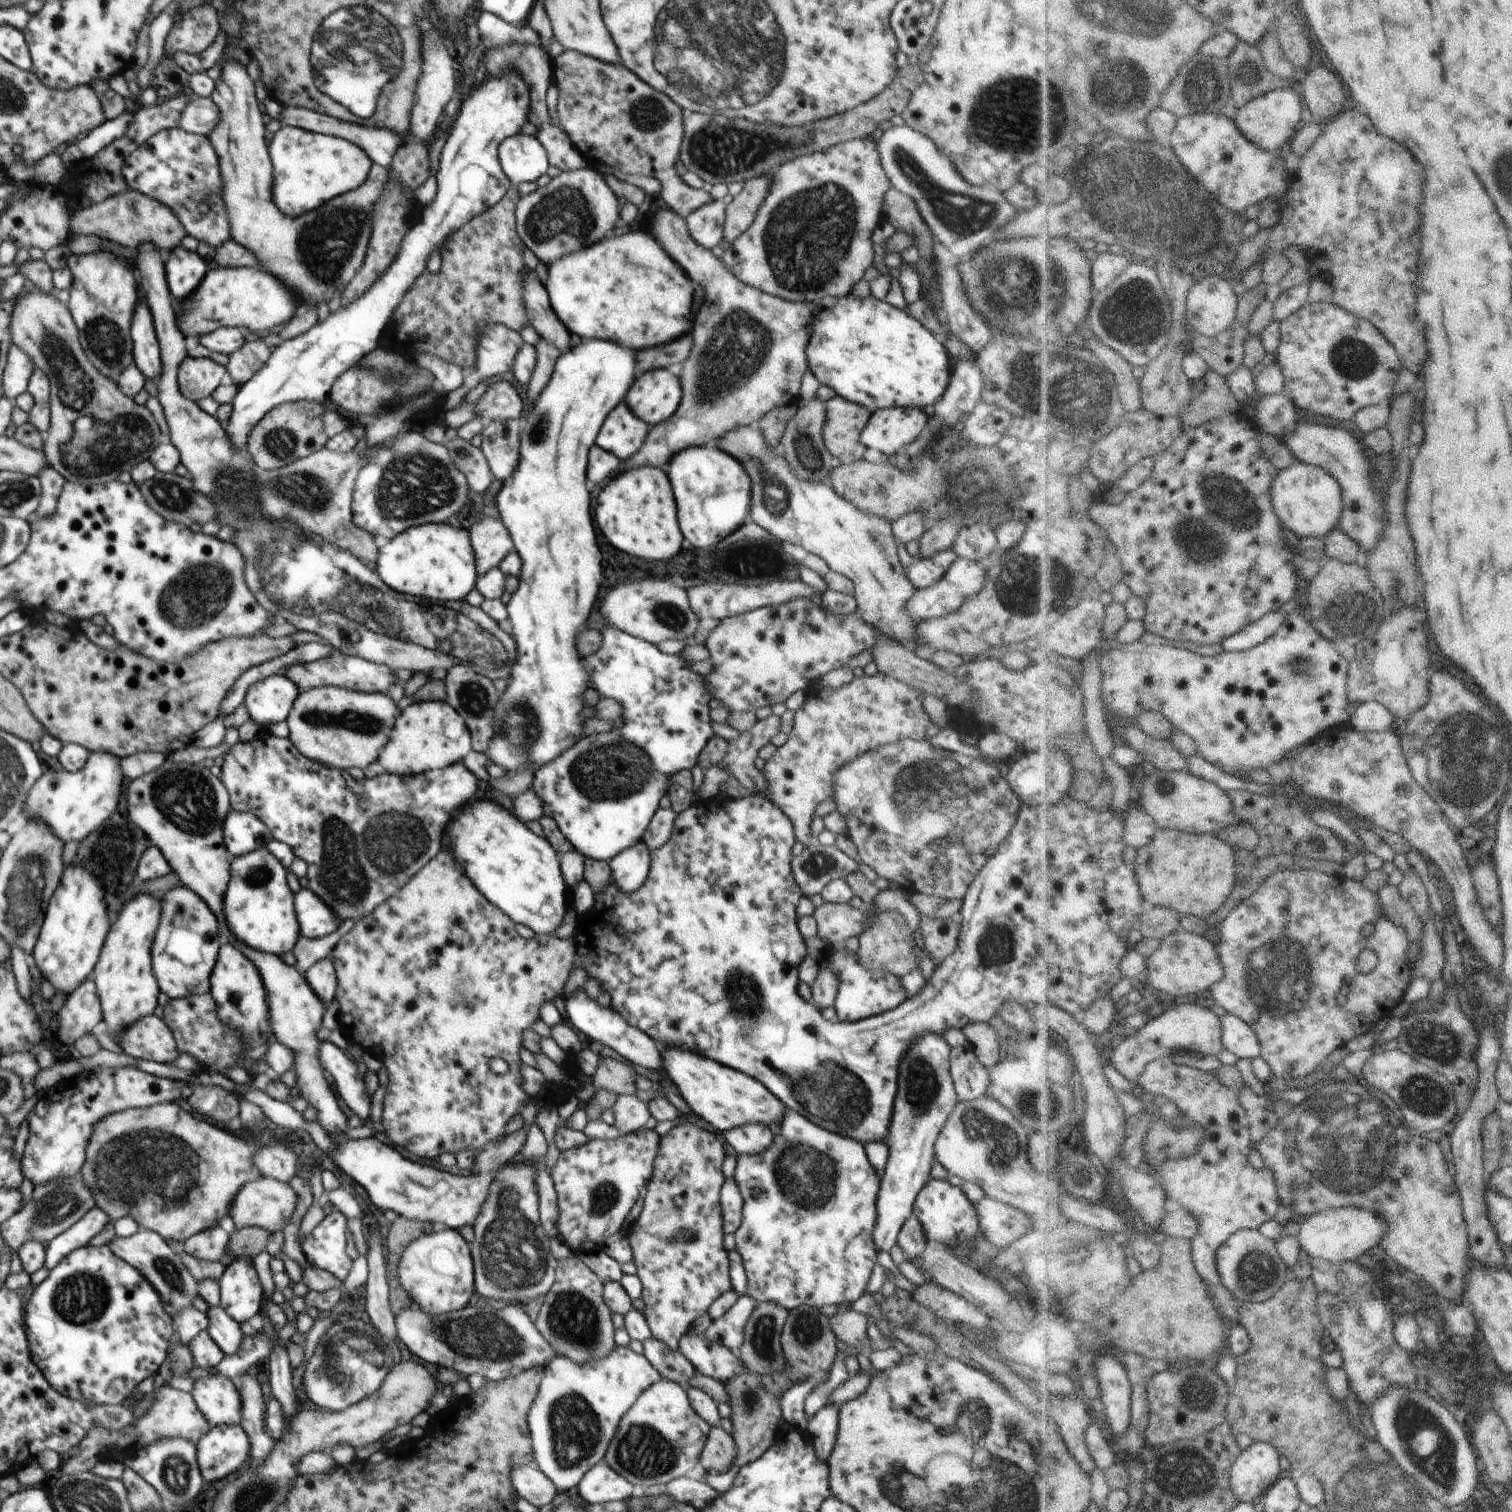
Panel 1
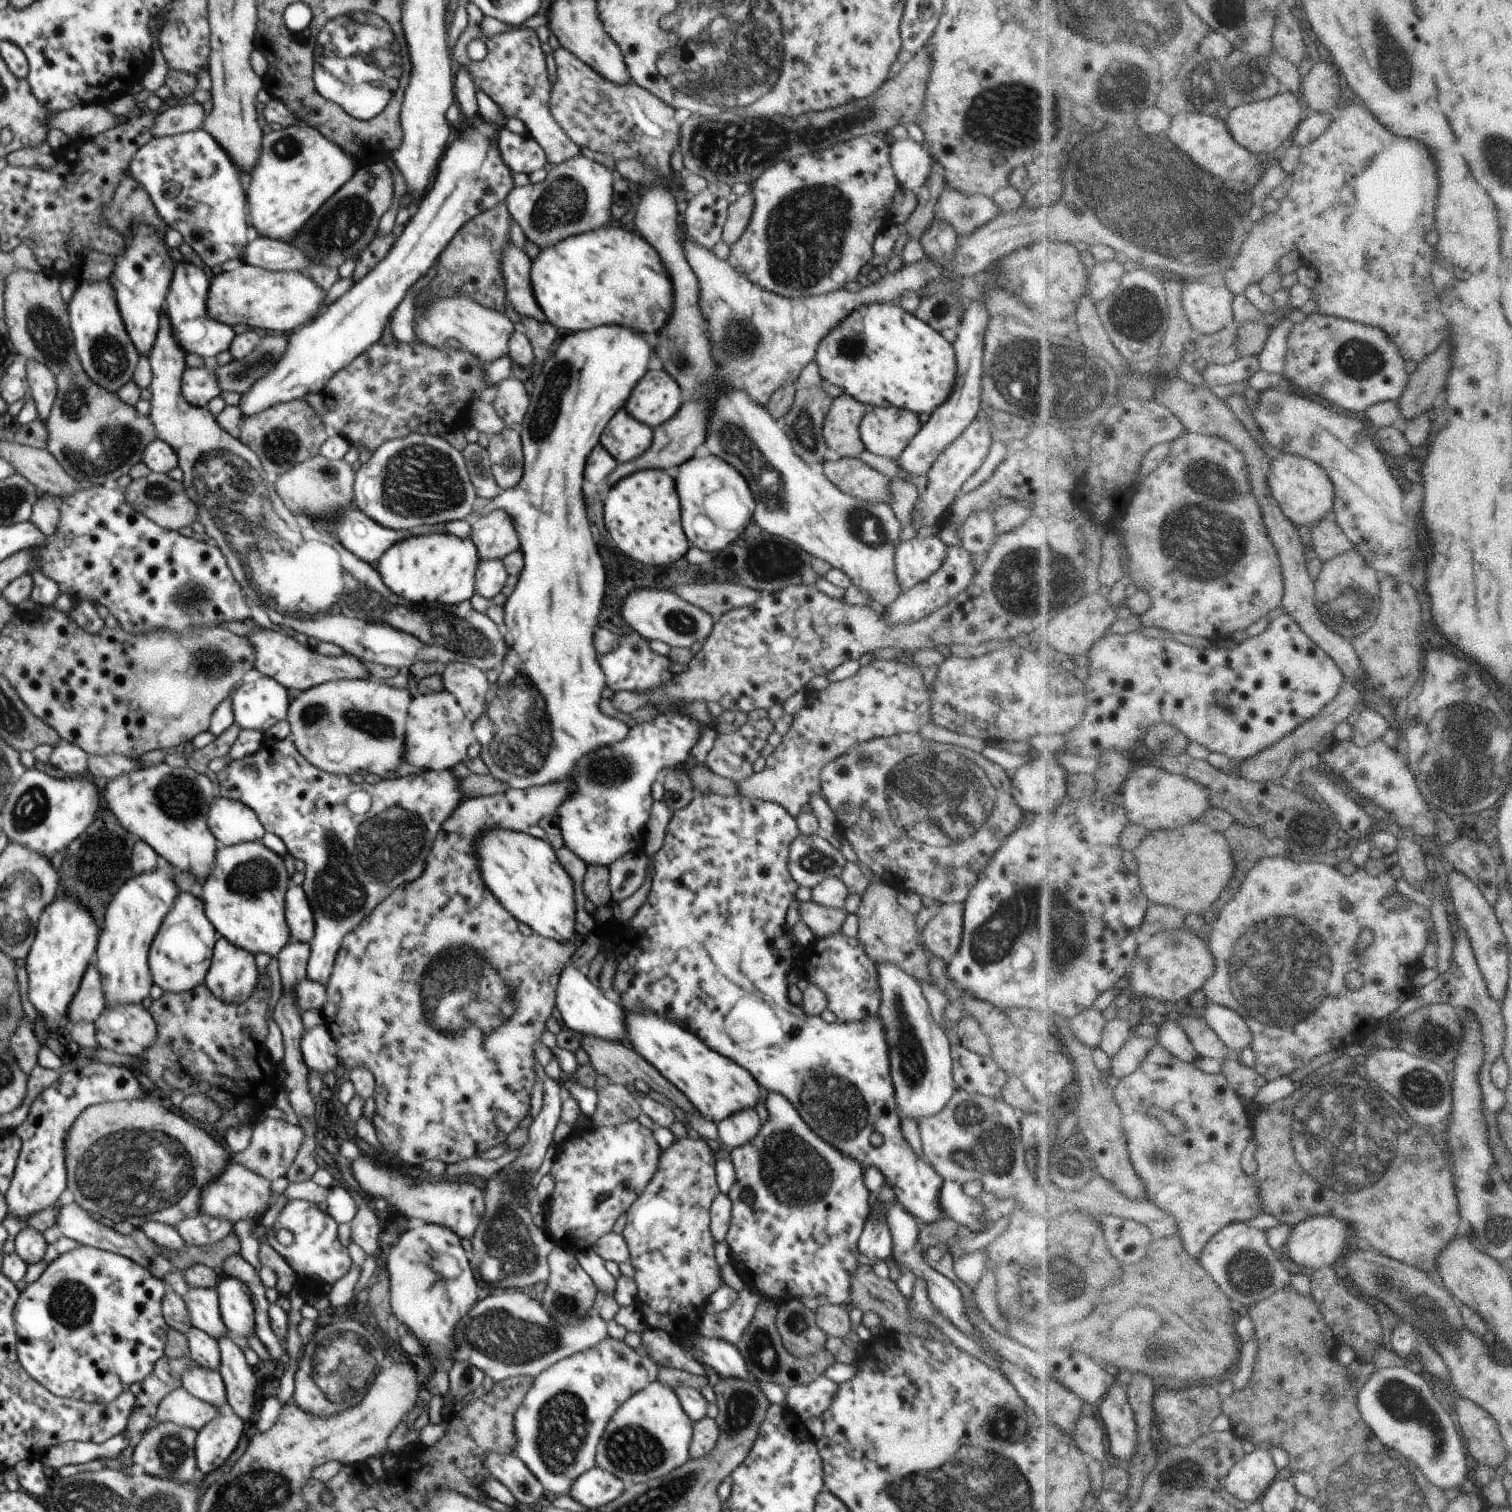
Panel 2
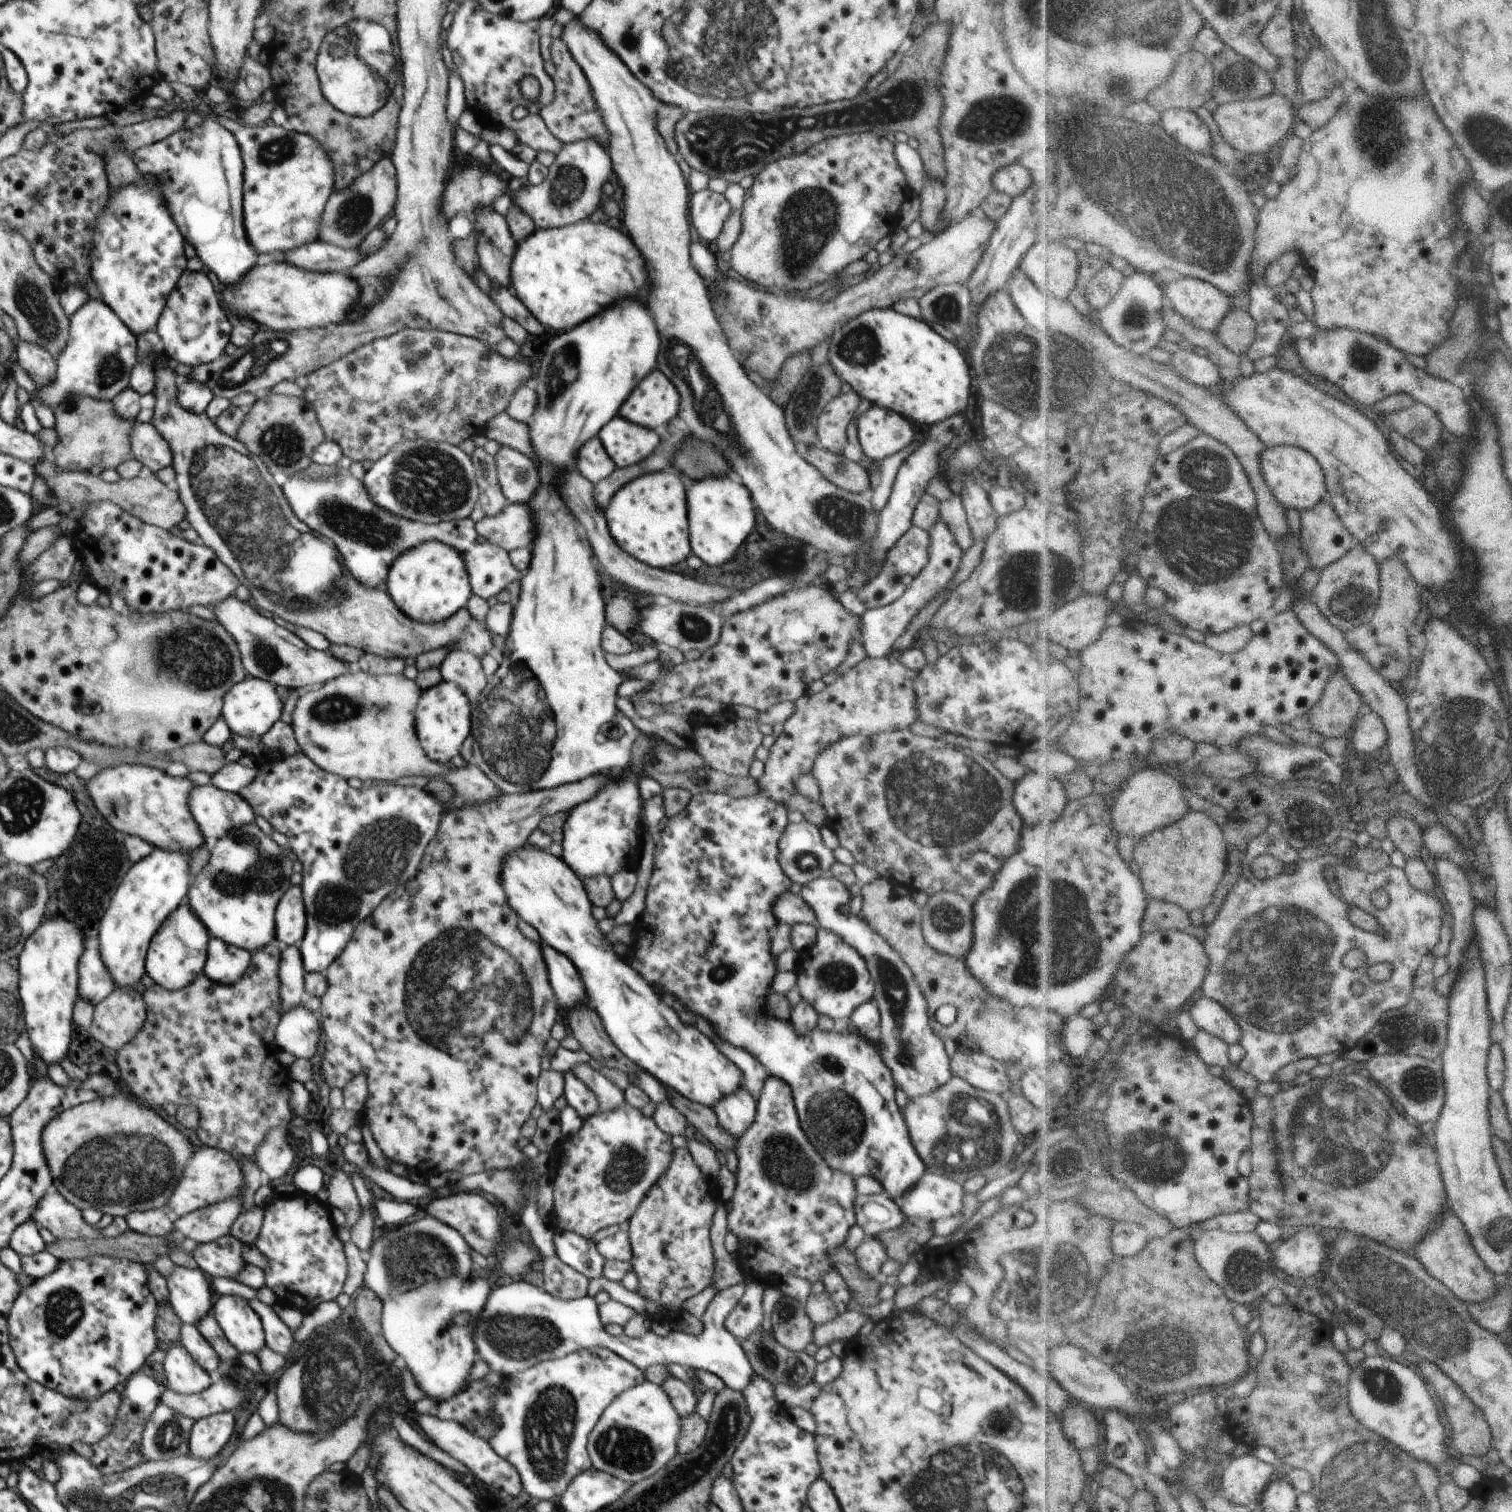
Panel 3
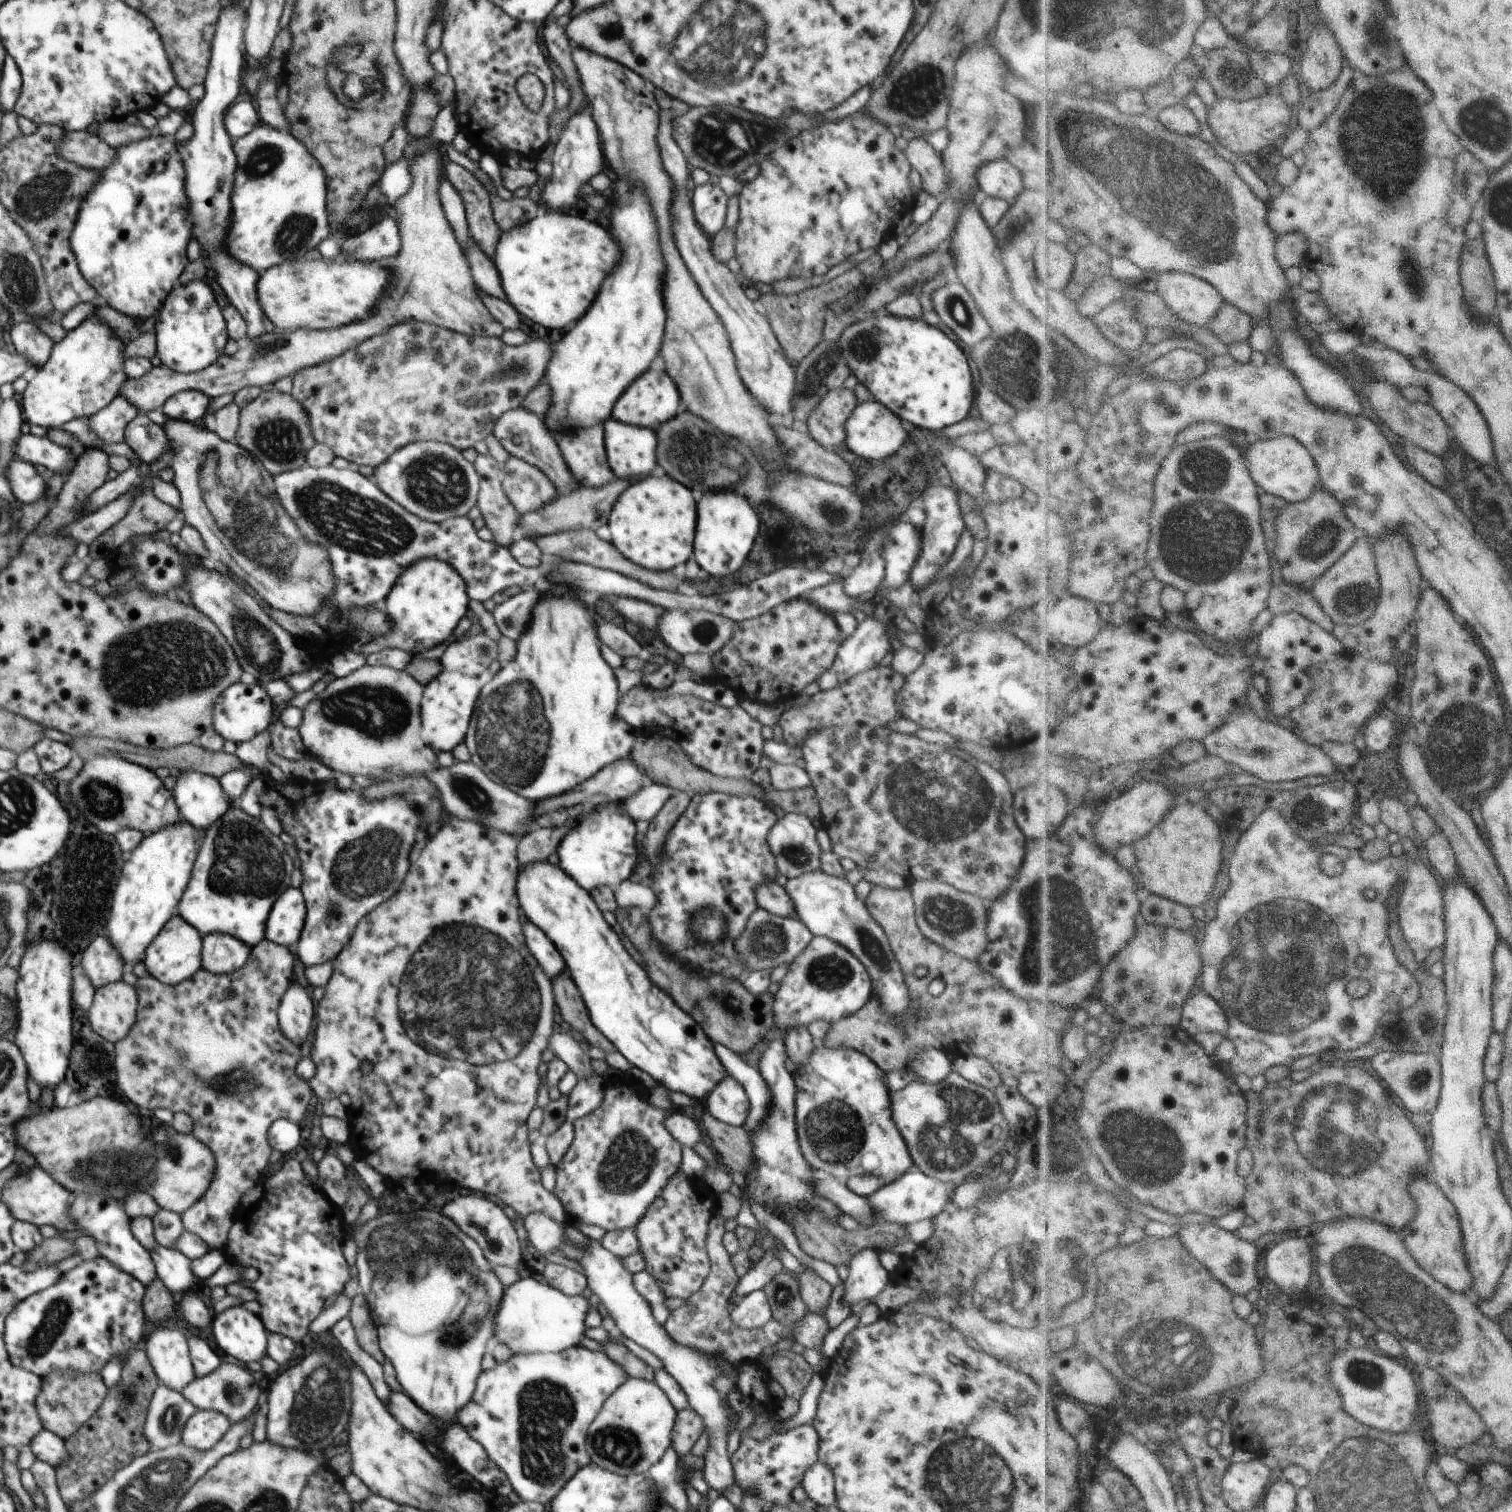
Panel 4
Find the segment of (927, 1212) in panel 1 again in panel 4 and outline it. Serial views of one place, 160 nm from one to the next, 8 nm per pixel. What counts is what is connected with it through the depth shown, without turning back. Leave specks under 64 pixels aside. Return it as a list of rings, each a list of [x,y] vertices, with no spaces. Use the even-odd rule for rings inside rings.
[[[712,792],[697,793],[692,796],[683,817],[676,822],[674,828],[670,830],[666,842],[664,842],[664,854],[662,854],[660,866],[656,866],[651,874],[650,888],[656,894],[658,902],[646,914],[650,920],[652,936],[660,942],[664,952],[674,956],[678,962],[684,962],[688,968],[698,970],[704,976],[722,974],[726,978],[738,980],[740,974],[746,970],[746,966],[734,950],[734,940],[742,934],[750,914],[758,908],[756,898],[754,898],[756,888],[768,880],[775,882],[774,878],[778,874],[774,856],[770,854],[770,848],[766,842],[768,830],[777,821],[776,814],[758,797],[753,797],[753,794],[735,796]],[[710,906],[720,910],[726,916],[726,924],[728,924],[726,936],[722,940],[718,940],[716,944],[704,944],[704,942],[694,938],[694,934],[690,932],[692,930],[690,918],[694,916],[694,912],[698,912],[702,908],[710,908]],[[817,1043],[808,1061],[791,1068],[797,1087],[795,1122],[797,1138],[804,1159],[810,1167],[823,1170],[842,1185],[852,1176],[871,1175],[884,1180],[885,1185],[895,1182],[914,1167],[904,1138],[894,1123],[889,1089],[884,1084],[883,1071],[868,1055],[850,1048],[826,1048]]]

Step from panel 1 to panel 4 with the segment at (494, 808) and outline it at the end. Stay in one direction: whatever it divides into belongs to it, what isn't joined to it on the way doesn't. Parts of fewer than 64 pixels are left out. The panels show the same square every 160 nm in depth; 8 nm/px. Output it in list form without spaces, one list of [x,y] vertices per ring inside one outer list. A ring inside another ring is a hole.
[[[546,861],[520,866],[516,895],[528,921],[548,936],[560,952],[567,973],[572,980],[576,978],[576,986],[582,994],[581,998],[584,998],[583,1002],[586,1002],[594,1027],[612,1042],[628,1063],[648,1073],[656,1084],[665,1087],[667,1091],[684,1093],[699,1101],[706,1094],[712,1093],[712,1090],[728,1076],[723,1063],[716,1055],[714,1043],[708,1039],[702,1028],[686,1012],[678,1008],[668,994],[664,994],[648,980],[646,972],[630,958],[618,934],[606,923],[603,913],[589,892],[580,888],[559,865],[554,866]]]

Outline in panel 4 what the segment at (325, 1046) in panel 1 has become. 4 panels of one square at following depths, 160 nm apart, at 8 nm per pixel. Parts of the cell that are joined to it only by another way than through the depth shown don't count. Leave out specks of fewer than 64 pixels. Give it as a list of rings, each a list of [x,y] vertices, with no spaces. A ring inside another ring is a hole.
[[[293,980],[278,1006],[277,1018],[282,1034],[301,1047],[310,1036],[314,1018],[314,1004],[308,992]]]

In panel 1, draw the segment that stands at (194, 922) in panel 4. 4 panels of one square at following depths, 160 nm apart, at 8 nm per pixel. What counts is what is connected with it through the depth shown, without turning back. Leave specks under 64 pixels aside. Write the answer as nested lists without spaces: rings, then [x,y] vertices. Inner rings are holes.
[[[266,848],[252,850],[252,852],[230,858],[230,882],[222,898],[224,902],[222,910],[224,910],[226,924],[230,932],[234,934],[234,938],[250,946],[252,950],[260,950],[264,954],[274,954],[280,957],[292,951],[300,937],[300,928],[296,920],[296,912],[294,912],[294,893],[287,884],[286,876],[288,872],[284,866]]]

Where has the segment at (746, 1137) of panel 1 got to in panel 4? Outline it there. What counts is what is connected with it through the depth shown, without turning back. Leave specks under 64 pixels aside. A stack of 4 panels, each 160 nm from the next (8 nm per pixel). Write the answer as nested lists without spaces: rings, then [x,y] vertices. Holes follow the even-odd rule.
[[[726,1076],[712,1090],[706,1106],[713,1118],[732,1127],[743,1127],[750,1111],[744,1088],[730,1076]]]

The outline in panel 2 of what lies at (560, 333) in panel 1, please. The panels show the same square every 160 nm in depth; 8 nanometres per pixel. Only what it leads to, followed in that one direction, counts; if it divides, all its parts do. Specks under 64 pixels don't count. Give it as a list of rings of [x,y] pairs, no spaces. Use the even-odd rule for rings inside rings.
[[[510,239],[504,246],[502,260],[500,260],[500,272],[504,278],[506,300],[512,304],[520,316],[528,316],[538,322],[547,322],[544,312],[540,310],[540,306],[534,300],[530,268],[532,268],[531,259]]]

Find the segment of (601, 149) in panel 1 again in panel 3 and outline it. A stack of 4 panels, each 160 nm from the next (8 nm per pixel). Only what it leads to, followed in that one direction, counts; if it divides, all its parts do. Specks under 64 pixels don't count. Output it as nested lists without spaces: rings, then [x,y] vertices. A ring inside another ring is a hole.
[[[561,38],[552,39],[550,53],[552,54],[551,62],[556,67],[556,74],[552,77],[556,92],[554,92],[555,96],[552,104],[540,108],[540,116],[546,124],[546,128],[563,145],[576,142],[576,140],[584,140],[584,138],[594,138],[598,144],[602,144],[607,148],[608,130],[606,130],[606,126],[600,118],[600,110],[596,108],[596,102],[592,98],[592,90],[590,90],[590,84],[588,84],[584,72],[574,61],[564,40],[561,40]]]

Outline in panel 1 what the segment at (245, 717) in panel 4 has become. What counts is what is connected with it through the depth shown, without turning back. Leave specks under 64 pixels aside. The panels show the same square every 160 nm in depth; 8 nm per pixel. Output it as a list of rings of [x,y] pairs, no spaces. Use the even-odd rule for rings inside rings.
[[[274,674],[252,684],[246,692],[243,704],[250,719],[256,724],[276,724],[286,721],[298,696],[298,687],[292,680],[284,675]]]

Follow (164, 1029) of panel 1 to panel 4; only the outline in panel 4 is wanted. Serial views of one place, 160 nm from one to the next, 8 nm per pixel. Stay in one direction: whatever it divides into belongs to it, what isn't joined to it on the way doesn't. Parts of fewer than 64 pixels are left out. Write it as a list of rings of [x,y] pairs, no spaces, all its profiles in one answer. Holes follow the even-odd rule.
[[[119,981],[96,988],[92,1006],[86,1014],[96,1034],[108,1042],[118,1042],[128,1035],[136,1022],[137,1007],[135,988]]]

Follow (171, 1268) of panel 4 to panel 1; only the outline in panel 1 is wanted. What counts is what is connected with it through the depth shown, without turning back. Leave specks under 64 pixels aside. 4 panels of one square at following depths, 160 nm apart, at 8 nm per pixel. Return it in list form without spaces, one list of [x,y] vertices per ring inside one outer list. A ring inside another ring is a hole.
[[[209,1306],[206,1318],[208,1318],[206,1332],[210,1334],[210,1338],[216,1342],[222,1353],[230,1356],[236,1354],[244,1338],[238,1322],[234,1322],[220,1306]]]

